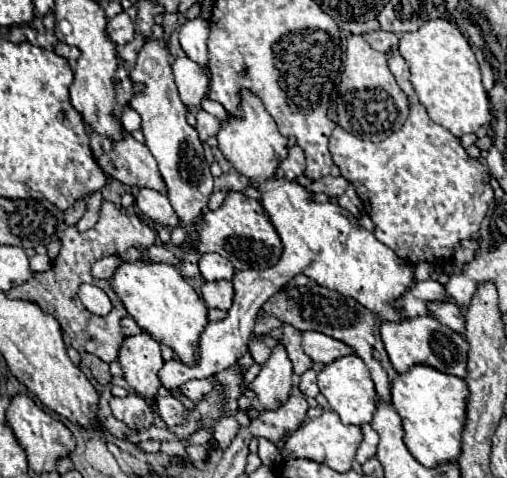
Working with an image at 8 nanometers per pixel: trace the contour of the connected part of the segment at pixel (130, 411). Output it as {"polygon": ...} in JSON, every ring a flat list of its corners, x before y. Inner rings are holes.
{"polygon":[[128,394,126,398,112,398,110,410,116,420,124,422,130,430,136,430,136,432,146,430,154,424,152,406,140,396]]}

